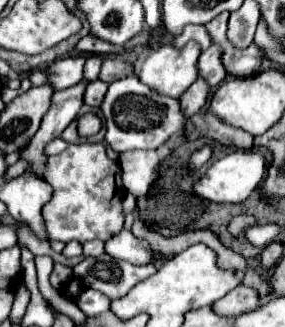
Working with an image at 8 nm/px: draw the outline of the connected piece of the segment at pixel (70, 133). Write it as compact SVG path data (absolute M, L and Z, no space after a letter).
M71 122L71 124L63 130L61 138L63 138L65 142L73 142L73 144L77 144L77 142L95 142L93 138L81 138L81 136L77 134L77 122Z

